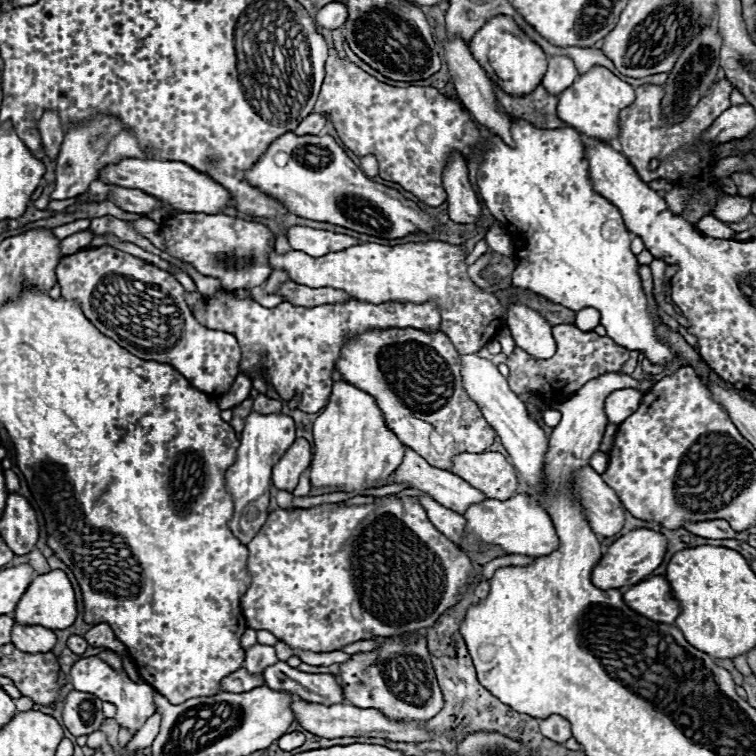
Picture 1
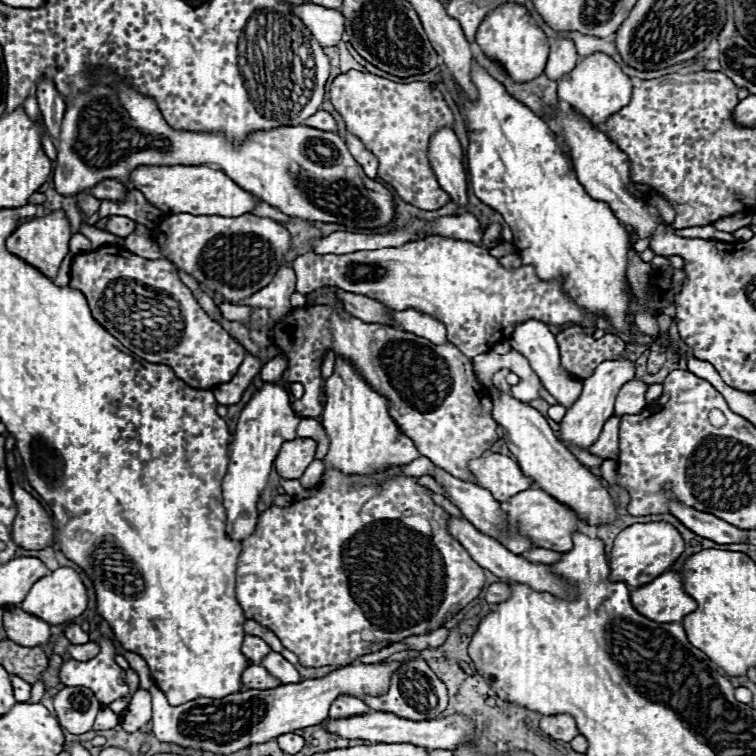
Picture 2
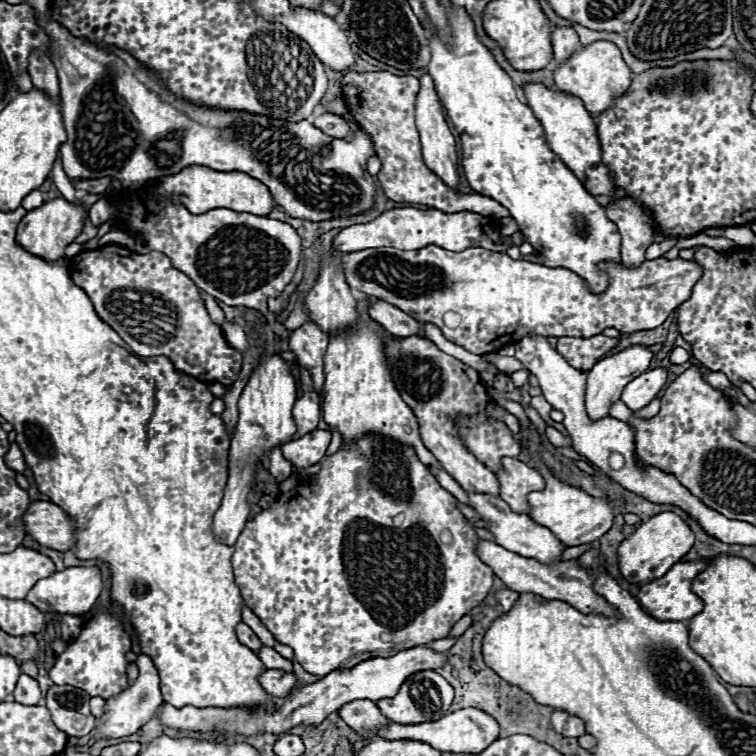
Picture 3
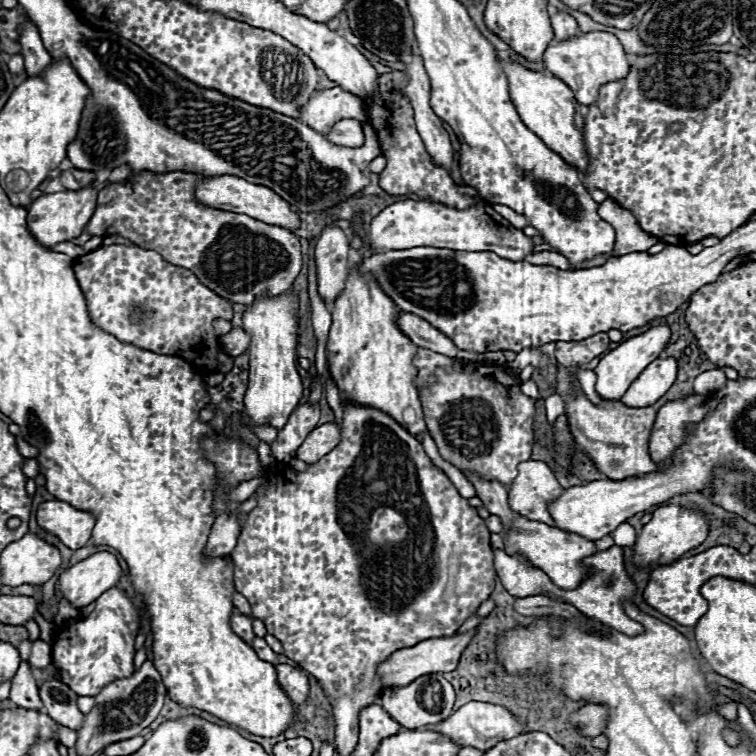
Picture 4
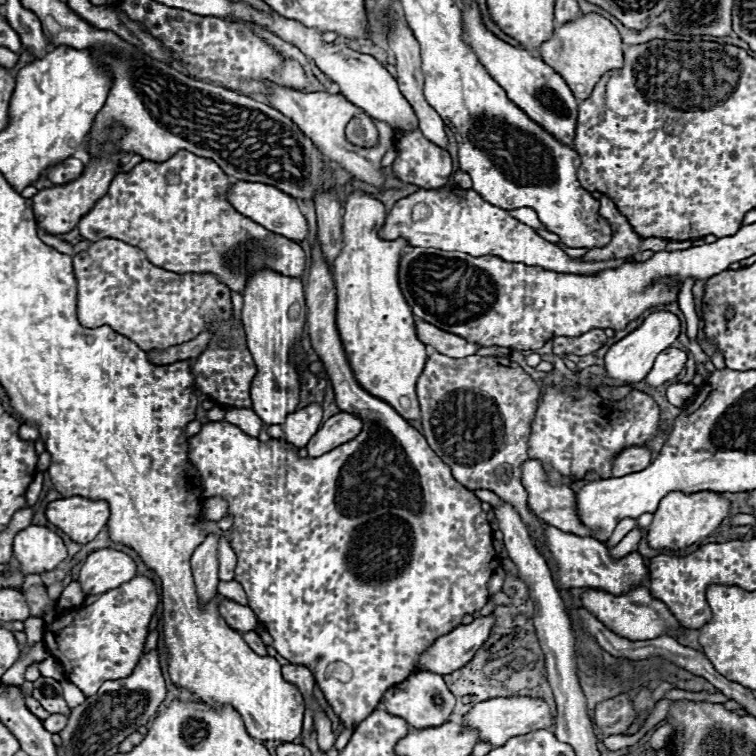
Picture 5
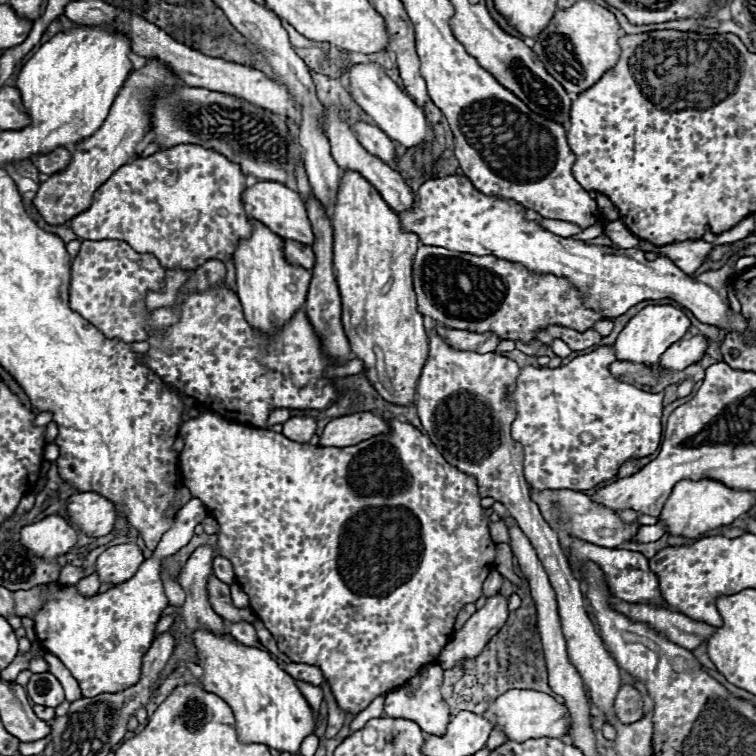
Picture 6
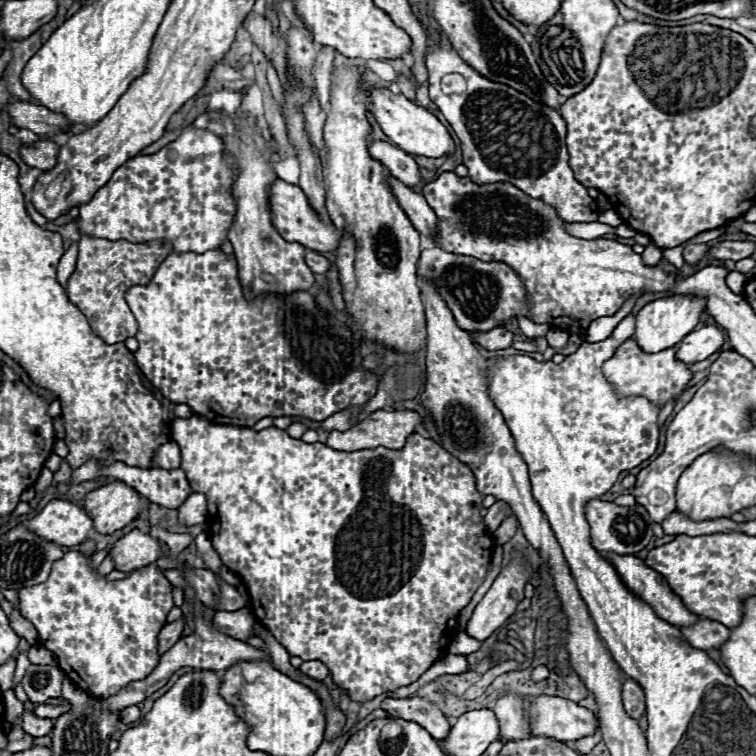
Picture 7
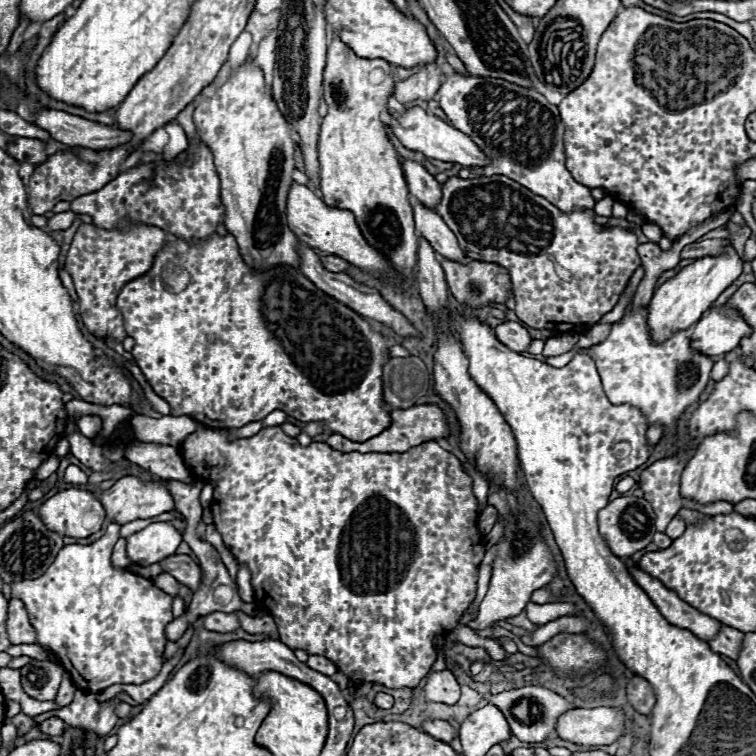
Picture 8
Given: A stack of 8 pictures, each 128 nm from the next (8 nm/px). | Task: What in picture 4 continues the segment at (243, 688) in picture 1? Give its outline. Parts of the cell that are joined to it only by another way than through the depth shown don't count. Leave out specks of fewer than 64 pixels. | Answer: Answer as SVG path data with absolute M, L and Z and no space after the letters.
M278 664L276 672L278 672L278 684L286 692L286 696L292 702L302 704L306 700L306 694L308 694L306 674L302 674L298 668L292 668L288 664Z

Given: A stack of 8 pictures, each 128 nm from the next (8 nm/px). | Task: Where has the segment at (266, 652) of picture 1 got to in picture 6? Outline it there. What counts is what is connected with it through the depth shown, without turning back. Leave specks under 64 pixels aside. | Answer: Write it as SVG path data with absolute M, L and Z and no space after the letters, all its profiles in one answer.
M216 576L210 578L208 582L208 594L210 594L210 604L218 616L222 616L228 622L256 622L256 614L250 608L236 608L230 598L230 588L228 584L220 582Z

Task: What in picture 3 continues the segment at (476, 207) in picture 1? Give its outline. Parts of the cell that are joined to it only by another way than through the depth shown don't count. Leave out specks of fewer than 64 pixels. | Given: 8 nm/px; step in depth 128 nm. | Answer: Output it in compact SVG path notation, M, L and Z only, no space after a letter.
M426 74L420 78L420 92L418 92L418 98L416 98L416 126L418 126L418 132L420 132L420 142L422 142L422 154L424 154L424 162L426 166L442 178L442 182L452 188L452 190L458 190L458 152L456 152L456 140L444 120L444 114L442 114L442 104L436 96L436 90L434 90L434 80Z

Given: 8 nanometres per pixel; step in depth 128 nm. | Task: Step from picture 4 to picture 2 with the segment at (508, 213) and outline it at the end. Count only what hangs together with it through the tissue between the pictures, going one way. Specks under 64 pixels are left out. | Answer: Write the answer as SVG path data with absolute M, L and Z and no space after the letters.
M350 70L344 74L338 74L334 82L330 84L330 102L342 116L346 130L354 134L358 140L362 140L364 148L370 150L380 160L382 180L388 182L396 194L422 210L438 210L448 204L448 194L440 188L430 160L428 160L428 142L440 128L452 128L454 126L454 114L444 102L442 94L430 86L430 82L412 82L412 84L396 84L390 80L384 80L380 76Z

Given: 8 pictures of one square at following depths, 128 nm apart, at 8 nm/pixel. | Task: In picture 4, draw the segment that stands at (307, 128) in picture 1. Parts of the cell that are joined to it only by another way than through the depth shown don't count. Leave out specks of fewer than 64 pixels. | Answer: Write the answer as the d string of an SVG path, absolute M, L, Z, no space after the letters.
M338 120L330 126L326 138L338 146L362 146L364 132L358 120Z

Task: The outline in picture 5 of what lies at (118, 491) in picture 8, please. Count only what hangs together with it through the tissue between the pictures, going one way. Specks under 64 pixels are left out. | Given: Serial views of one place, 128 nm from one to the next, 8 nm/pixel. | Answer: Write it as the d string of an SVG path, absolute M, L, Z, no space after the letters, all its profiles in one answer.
M80 496L54 500L46 506L48 522L78 544L88 544L94 540L106 526L108 516L110 510L104 500L88 500Z

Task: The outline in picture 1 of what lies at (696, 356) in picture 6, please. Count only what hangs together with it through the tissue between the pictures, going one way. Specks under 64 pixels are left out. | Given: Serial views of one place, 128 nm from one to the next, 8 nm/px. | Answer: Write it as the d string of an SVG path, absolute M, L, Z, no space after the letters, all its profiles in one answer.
M622 388L622 390L610 392L604 402L604 412L608 416L608 424L624 422L630 414L634 414L634 410L638 410L640 402L642 402L642 392L638 392L638 390Z

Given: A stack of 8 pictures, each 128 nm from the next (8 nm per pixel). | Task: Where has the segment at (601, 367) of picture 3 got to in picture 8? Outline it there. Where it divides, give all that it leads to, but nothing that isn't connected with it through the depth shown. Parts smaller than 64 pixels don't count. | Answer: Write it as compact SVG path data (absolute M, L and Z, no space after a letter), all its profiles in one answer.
M732 246L726 248L724 256L718 258L698 258L684 270L680 270L674 278L664 282L652 296L648 306L648 330L654 344L660 344L674 336L680 330L688 330L694 326L702 314L712 306L712 302L742 274L742 260Z

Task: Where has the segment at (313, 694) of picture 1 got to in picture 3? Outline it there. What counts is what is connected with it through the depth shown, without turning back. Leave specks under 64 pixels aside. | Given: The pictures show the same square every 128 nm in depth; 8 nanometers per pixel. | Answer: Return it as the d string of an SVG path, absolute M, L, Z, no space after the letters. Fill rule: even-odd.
M262 646L262 650L258 652L258 658L262 660L262 664L266 668L272 668L272 670L286 670L286 674L292 674L292 662L282 658L274 648L270 646ZM370 700L348 702L338 710L338 714L358 734L374 730L374 726L378 726L378 722L388 722L388 718L382 716L382 712L378 710L376 702L370 702Z

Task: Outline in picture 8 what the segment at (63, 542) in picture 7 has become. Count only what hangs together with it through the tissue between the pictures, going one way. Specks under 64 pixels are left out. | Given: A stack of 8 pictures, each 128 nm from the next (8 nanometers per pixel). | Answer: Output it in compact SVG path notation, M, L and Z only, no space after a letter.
M70 488L46 500L38 516L50 532L70 538L88 538L102 528L106 512L94 498L94 492Z

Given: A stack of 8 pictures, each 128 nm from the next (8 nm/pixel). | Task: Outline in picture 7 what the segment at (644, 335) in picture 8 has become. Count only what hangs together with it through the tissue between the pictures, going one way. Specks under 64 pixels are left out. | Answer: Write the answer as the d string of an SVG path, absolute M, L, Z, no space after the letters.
M632 338L626 340L622 346L618 346L614 356L604 362L602 370L604 376L616 386L620 394L638 394L650 398L658 408L662 408L668 400L680 396L692 378L688 364L676 360L676 348L658 354L642 354L642 350L638 350L638 344Z

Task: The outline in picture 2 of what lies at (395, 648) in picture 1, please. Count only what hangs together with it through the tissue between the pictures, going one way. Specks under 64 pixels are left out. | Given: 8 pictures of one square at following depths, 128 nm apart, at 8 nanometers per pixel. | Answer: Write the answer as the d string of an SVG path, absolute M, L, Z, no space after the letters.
M410 656L400 664L400 668L390 676L390 688L382 696L364 696L370 710L390 710L392 714L402 714L402 718L436 718L448 706L448 694L442 680L428 668L422 656Z

